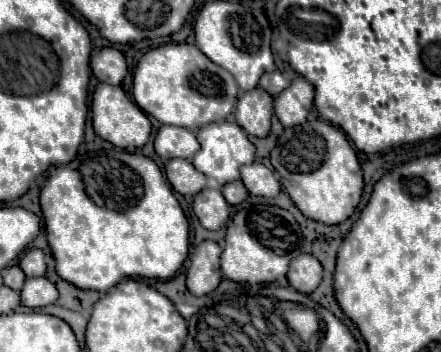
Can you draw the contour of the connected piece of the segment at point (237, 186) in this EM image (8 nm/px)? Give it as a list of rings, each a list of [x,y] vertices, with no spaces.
[[[242,181],[226,183],[226,185],[222,187],[222,193],[224,193],[224,197],[226,197],[226,201],[228,201],[230,205],[238,205],[238,203],[242,203],[242,201],[248,197],[248,191],[244,189],[244,183],[242,183]]]

